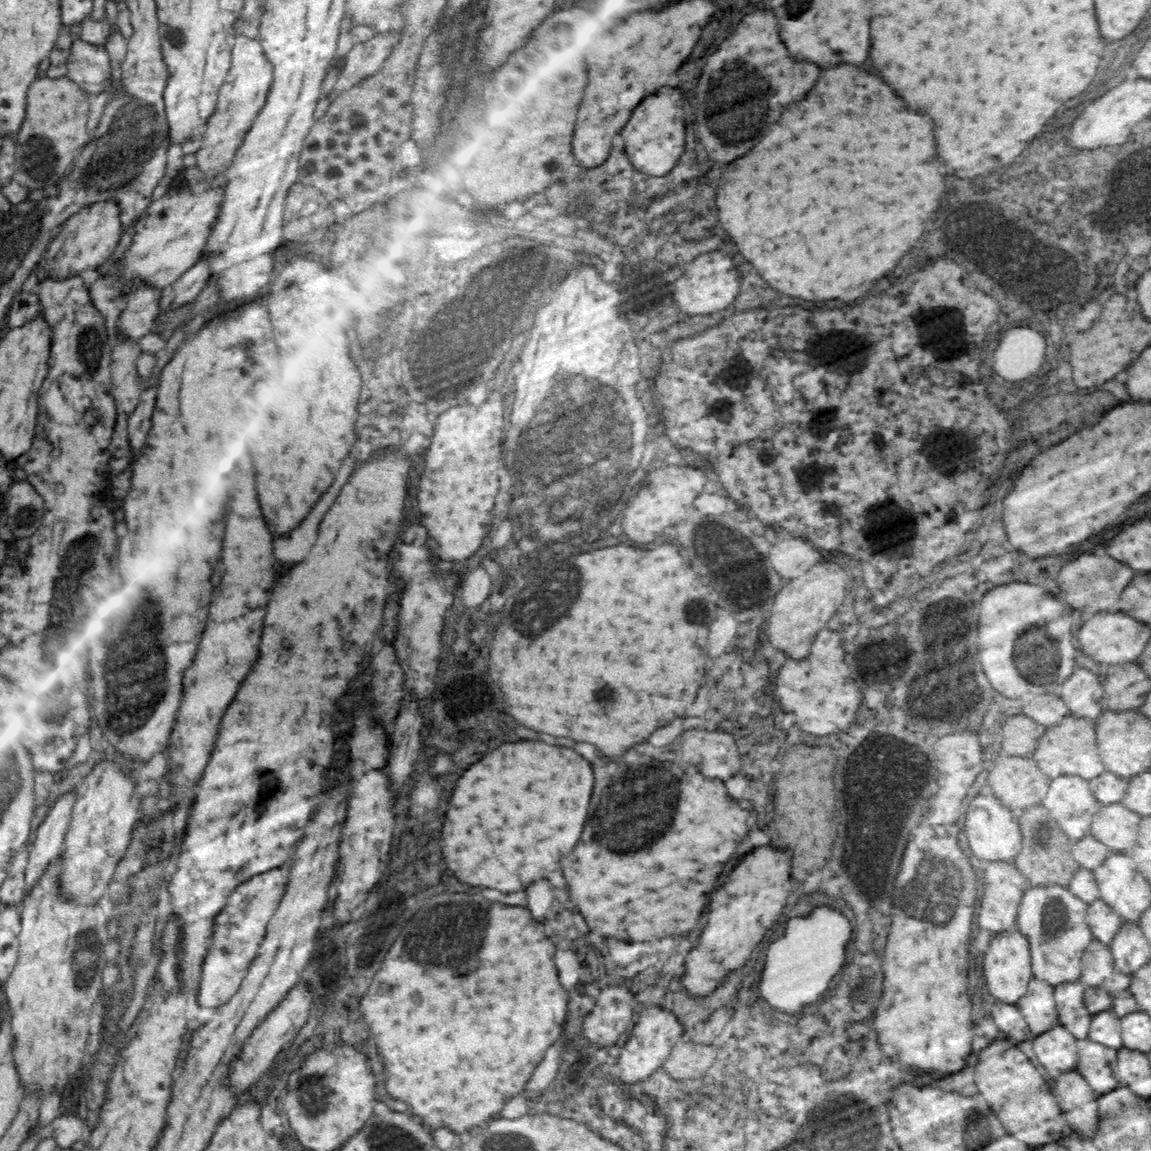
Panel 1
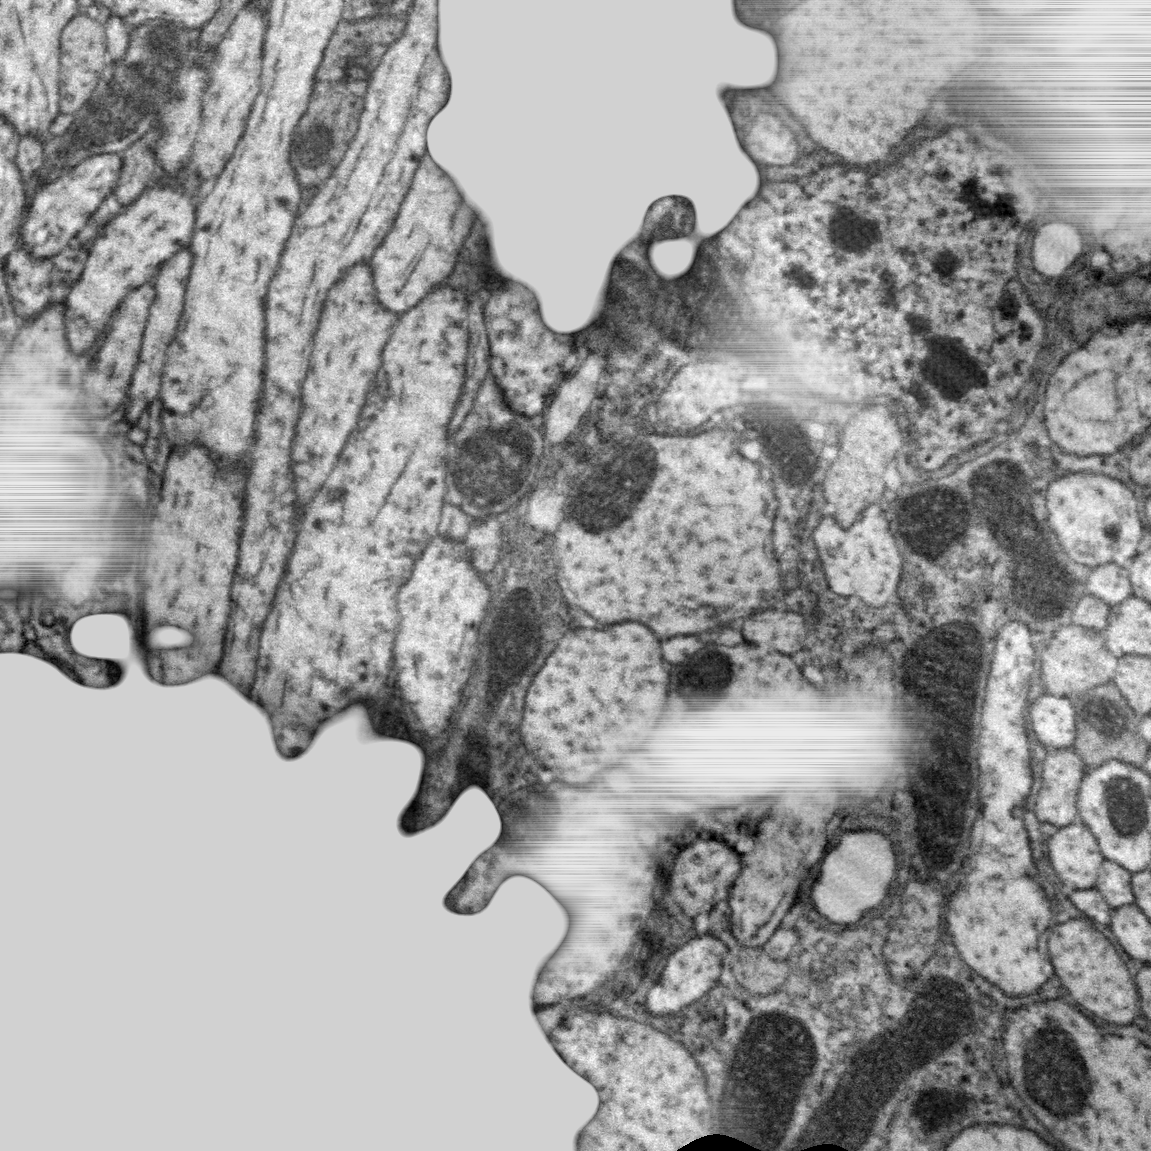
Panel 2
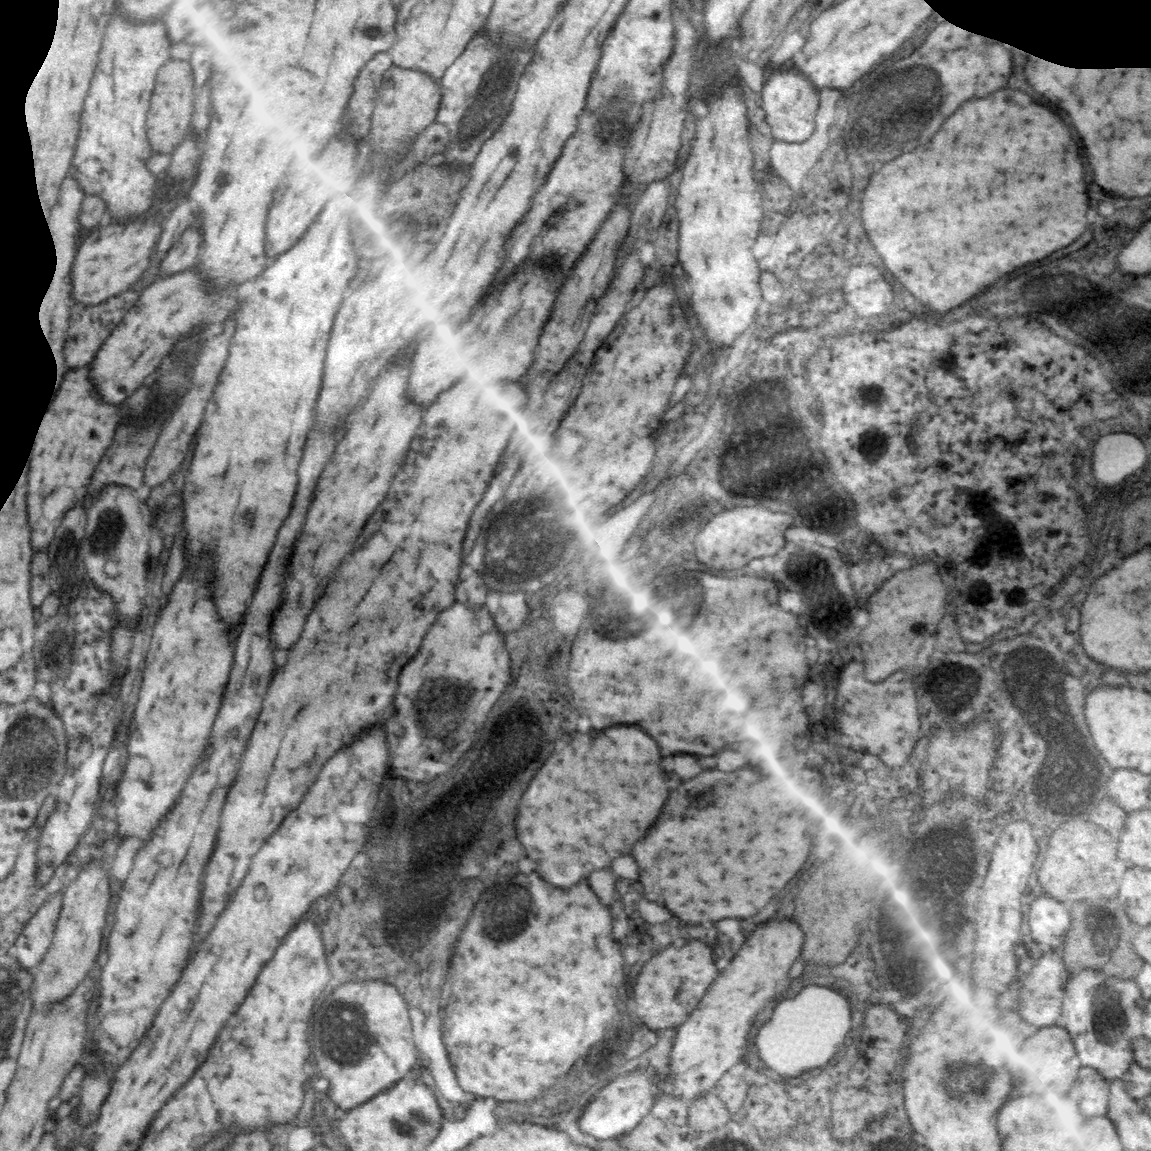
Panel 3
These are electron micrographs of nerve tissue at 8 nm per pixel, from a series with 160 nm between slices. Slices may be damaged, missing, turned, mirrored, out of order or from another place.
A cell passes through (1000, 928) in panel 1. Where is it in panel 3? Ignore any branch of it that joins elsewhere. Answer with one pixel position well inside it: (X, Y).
(1041, 995)

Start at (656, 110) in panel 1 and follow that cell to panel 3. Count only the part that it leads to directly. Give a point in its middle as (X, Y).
(789, 100)

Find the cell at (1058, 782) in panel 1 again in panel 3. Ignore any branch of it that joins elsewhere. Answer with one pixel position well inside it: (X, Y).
(1142, 896)

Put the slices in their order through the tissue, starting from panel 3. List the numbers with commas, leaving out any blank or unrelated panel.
3, 2, 1

